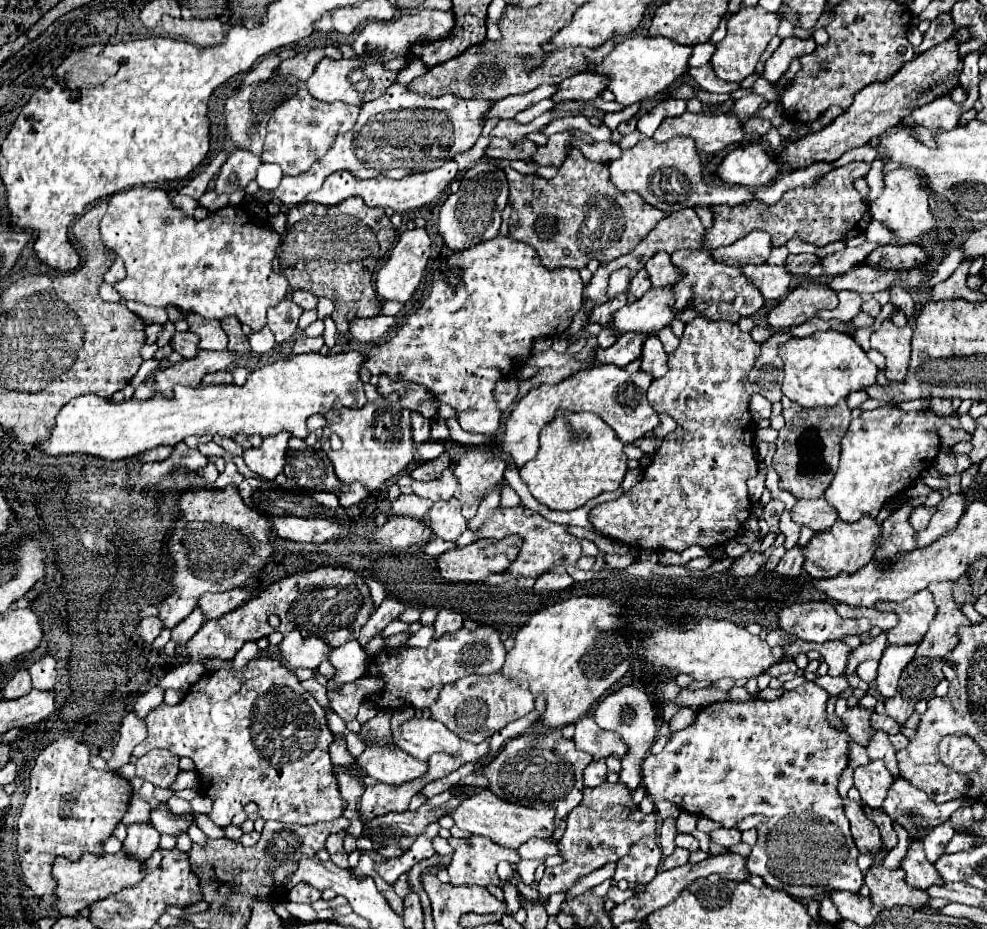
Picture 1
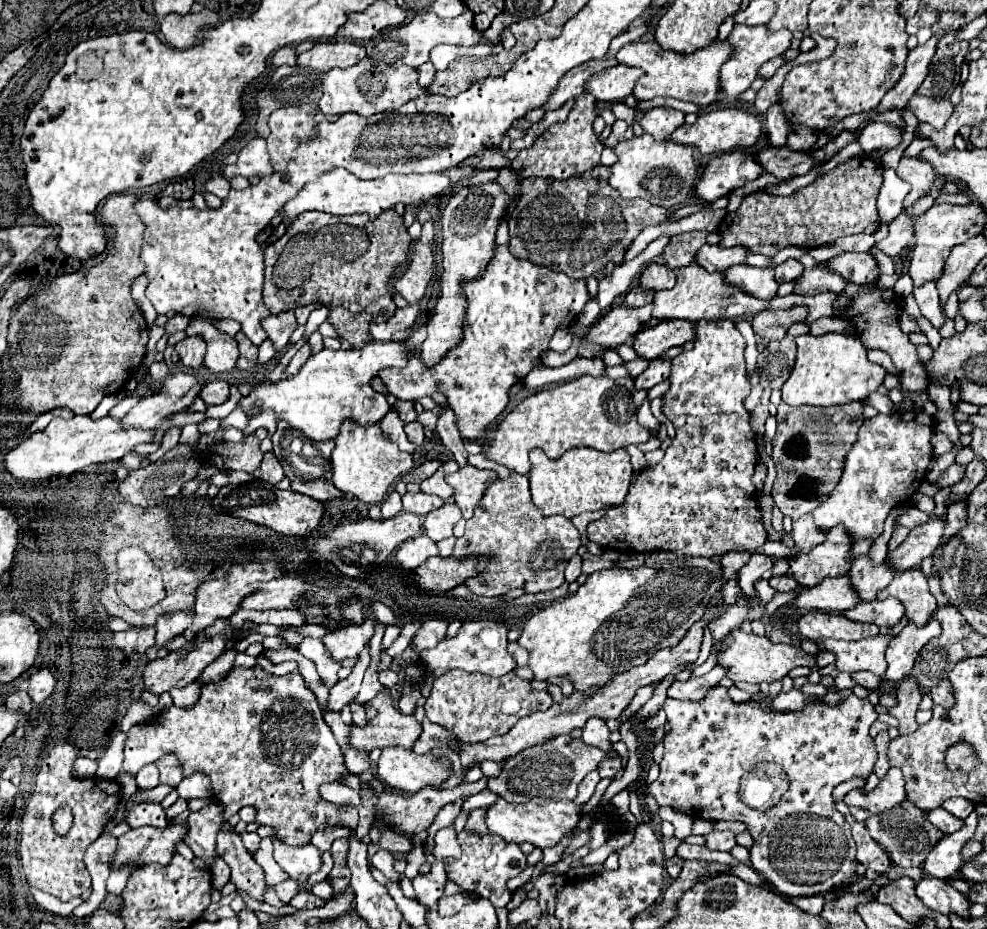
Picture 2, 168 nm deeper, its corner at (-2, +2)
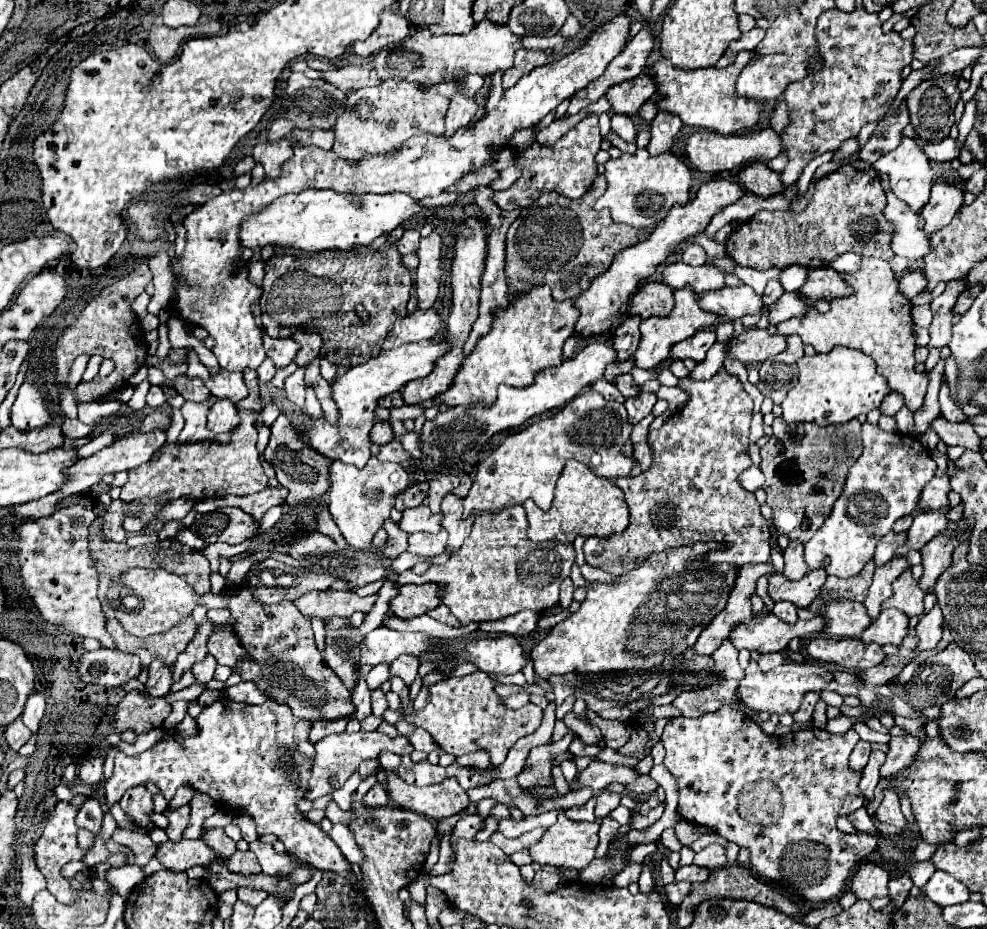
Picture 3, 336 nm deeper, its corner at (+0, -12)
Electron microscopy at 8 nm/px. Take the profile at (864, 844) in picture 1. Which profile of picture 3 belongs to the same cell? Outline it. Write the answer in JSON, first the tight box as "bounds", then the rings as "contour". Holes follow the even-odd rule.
{"bounds":[851,864,889,900],"contour":[[[877,864],[859,866],[857,874],[851,880],[851,892],[855,892],[857,900],[873,900],[877,896],[887,896],[889,874]]]}

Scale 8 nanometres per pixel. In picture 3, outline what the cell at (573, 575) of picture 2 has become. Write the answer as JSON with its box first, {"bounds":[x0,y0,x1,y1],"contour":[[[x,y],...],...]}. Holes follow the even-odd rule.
{"bounds":[559,578,573,608],"contour":[[[565,578],[563,580],[563,584],[561,584],[561,600],[559,600],[559,604],[563,606],[563,608],[569,608],[569,604],[571,604],[571,598],[573,598],[573,582],[571,582],[571,578]]]}

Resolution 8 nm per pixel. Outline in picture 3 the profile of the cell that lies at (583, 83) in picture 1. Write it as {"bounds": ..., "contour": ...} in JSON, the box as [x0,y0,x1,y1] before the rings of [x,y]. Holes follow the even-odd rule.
{"bounds":[605,72,657,116],"contour":[[[641,72],[633,80],[627,80],[623,84],[615,84],[605,94],[613,112],[633,116],[639,112],[639,108],[655,94],[657,84],[651,72]]]}

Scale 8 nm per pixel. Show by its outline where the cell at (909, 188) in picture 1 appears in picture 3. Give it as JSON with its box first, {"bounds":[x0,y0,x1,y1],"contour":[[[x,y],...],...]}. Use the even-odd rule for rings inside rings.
{"bounds":[873,136,935,212],"contour":[[[903,136],[901,144],[887,156],[881,156],[873,166],[879,174],[881,170],[889,170],[891,192],[899,200],[907,202],[913,212],[927,204],[931,186],[935,182],[933,170],[923,148],[913,138]]]}

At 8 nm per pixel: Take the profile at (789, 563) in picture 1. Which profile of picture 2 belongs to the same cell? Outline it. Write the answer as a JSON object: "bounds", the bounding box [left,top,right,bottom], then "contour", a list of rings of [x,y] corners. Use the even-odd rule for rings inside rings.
{"bounds":[769,574,799,592],"contour":[[[783,574],[783,576],[773,576],[771,580],[769,580],[769,584],[777,590],[777,592],[791,592],[791,590],[795,590],[799,584],[797,584],[797,580],[791,576],[791,574]]]}

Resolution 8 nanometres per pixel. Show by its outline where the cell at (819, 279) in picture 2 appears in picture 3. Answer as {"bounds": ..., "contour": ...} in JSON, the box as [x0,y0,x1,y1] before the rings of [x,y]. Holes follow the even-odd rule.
{"bounds":[767,292,809,324],"contour":[[[785,292],[775,304],[771,304],[767,308],[769,324],[779,324],[793,316],[803,316],[807,310],[809,310],[809,306],[805,304],[805,300],[799,298],[797,292]]]}

